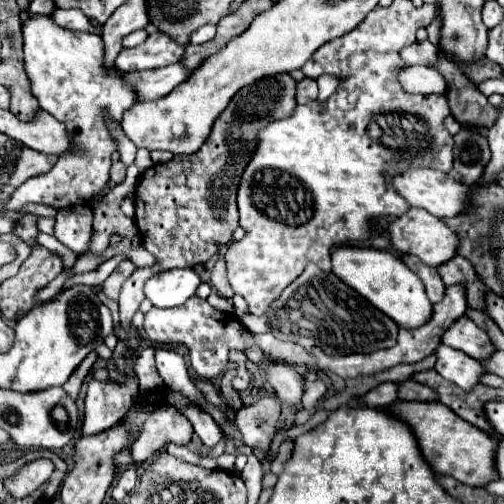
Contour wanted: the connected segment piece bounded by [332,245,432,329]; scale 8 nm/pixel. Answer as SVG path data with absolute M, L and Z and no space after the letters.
M340 245L332 251L332 271L346 285L352 285L362 297L372 301L376 309L392 317L400 327L414 329L430 319L432 303L424 293L424 285L416 273L412 273L394 253L378 251L372 247L350 247Z

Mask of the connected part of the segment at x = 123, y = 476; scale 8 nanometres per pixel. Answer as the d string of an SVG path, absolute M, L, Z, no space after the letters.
M134 467L122 471L122 473L118 475L118 481L116 481L114 489L112 489L112 499L114 499L114 503L122 503L122 501L126 499L126 495L136 487L136 481L138 481L138 475L136 475L136 469L134 469Z

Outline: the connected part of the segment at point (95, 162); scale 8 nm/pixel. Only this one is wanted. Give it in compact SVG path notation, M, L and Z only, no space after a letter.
M34 15L22 23L24 35L24 69L30 79L32 95L38 99L40 109L54 115L66 125L70 137L70 151L60 155L56 165L42 175L30 177L8 201L4 209L20 211L28 203L42 203L56 209L88 203L110 181L110 157L116 145L104 123L104 107L120 123L122 113L136 103L136 95L120 75L122 71L108 71L104 67L102 37L90 31L72 31L54 23L52 15Z

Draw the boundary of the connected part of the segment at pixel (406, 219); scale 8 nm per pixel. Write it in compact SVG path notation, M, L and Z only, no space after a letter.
M408 209L404 215L400 215L398 219L394 219L388 227L390 231L390 241L392 241L392 247L396 251L402 251L402 253L412 253L416 257L420 257L422 263L426 265L432 265L432 267L438 267L442 263L446 263L448 259L452 259L456 255L456 233L450 231L442 219L430 215L428 211L424 209Z

